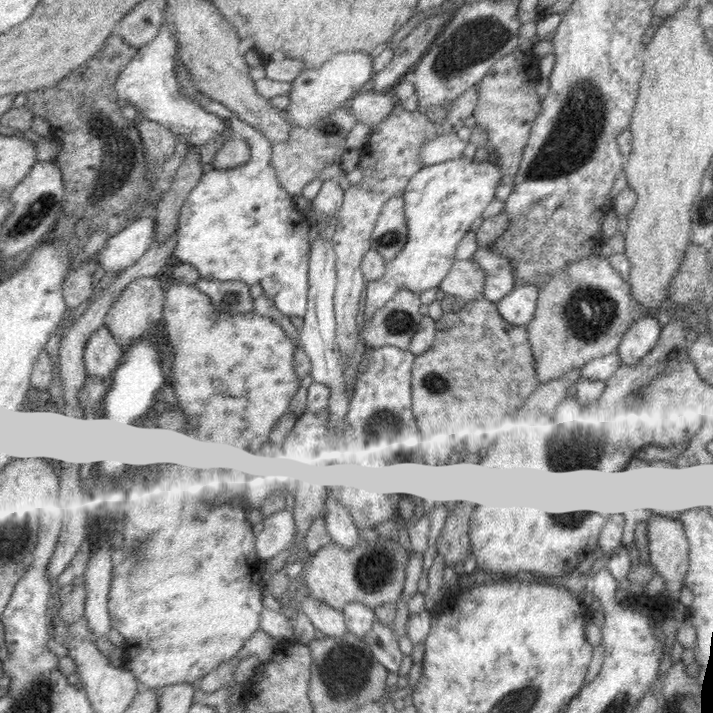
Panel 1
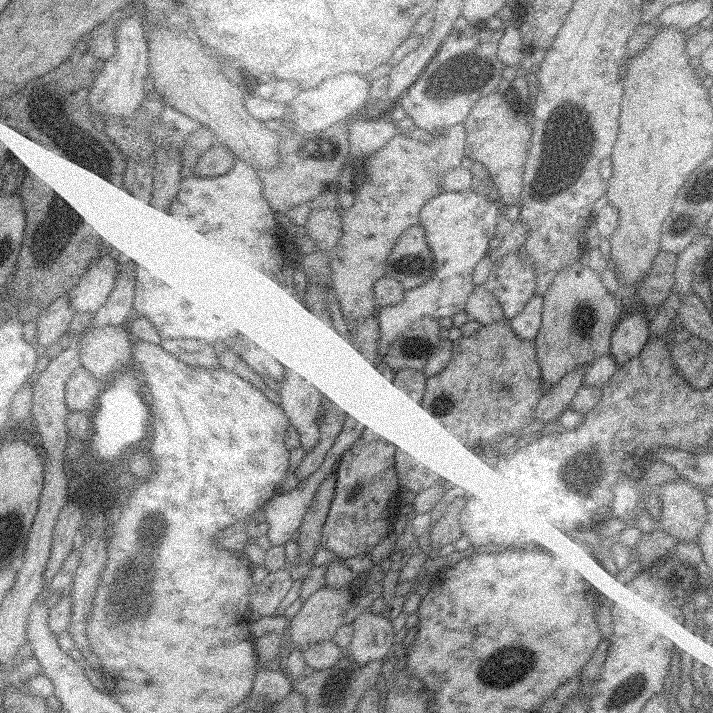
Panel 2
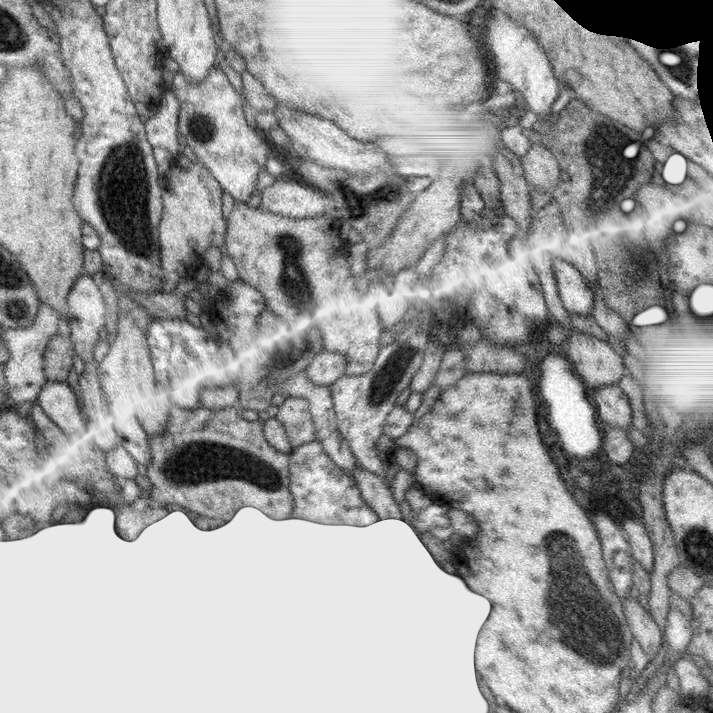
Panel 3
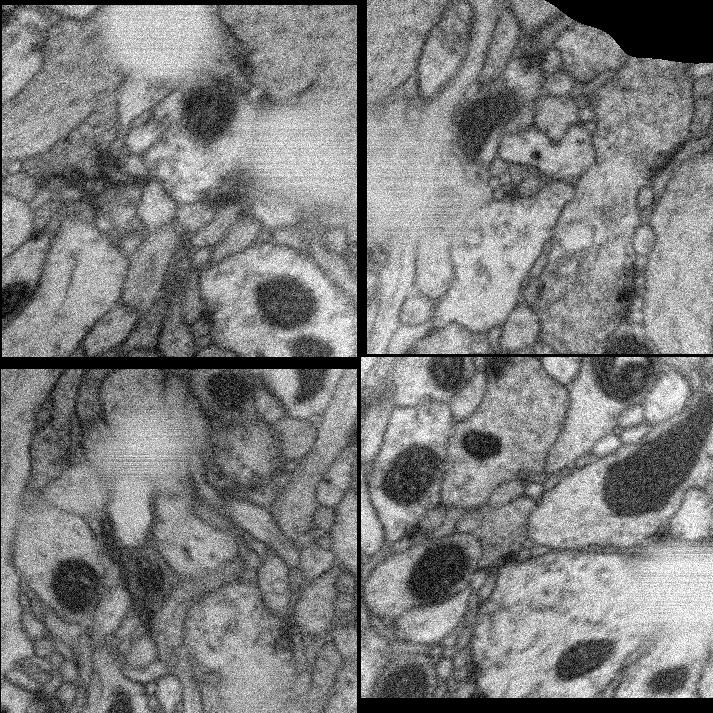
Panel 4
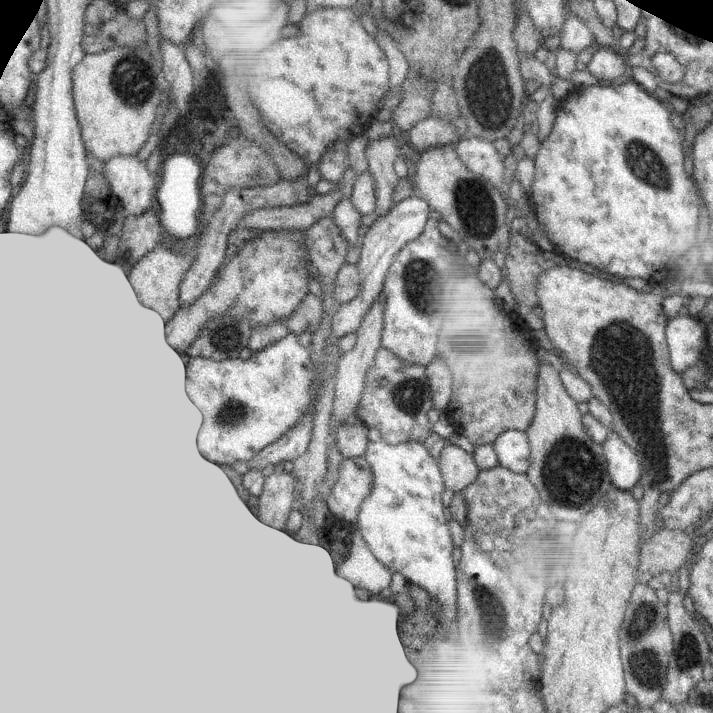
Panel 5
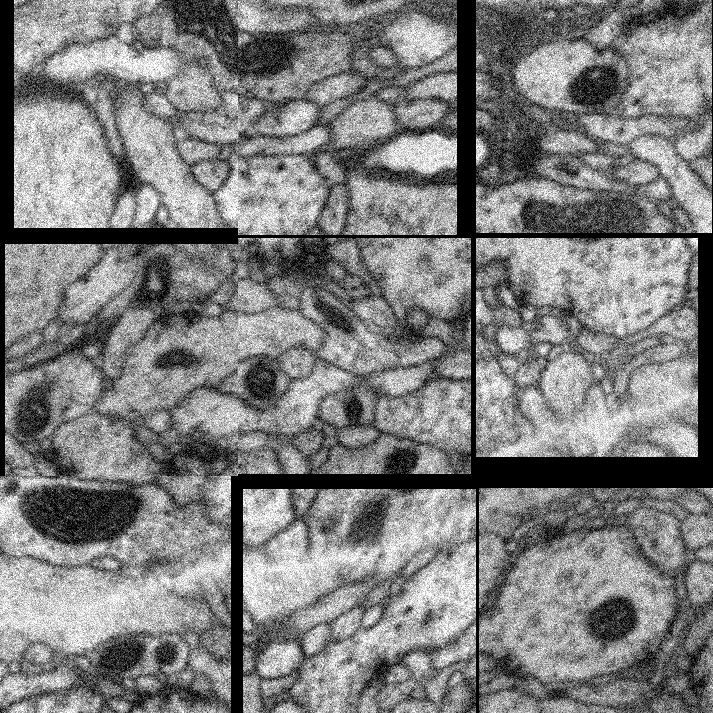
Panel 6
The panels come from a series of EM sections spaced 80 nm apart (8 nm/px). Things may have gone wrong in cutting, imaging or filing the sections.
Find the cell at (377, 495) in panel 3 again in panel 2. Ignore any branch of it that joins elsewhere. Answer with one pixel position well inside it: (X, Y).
(310, 526)

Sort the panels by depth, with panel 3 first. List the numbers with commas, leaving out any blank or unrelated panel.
3, 6, 2, 1, 5, 4

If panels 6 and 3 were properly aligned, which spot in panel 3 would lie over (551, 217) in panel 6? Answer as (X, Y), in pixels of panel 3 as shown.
(567, 560)

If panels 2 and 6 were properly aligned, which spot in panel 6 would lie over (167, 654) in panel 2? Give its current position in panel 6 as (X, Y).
(620, 260)

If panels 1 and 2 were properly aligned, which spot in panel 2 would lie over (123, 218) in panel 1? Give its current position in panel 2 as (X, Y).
(80, 267)

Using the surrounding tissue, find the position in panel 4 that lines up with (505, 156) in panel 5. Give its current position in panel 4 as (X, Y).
(443, 637)

